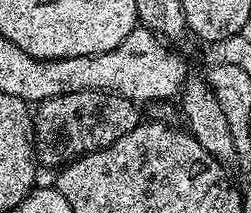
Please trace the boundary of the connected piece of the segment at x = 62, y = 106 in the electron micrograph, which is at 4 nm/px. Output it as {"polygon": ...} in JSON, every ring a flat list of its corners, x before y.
{"polygon":[[70,92,40,100,36,108,39,109,33,112,33,148,38,163,47,168,58,169,80,156,108,148,141,123,136,101,112,92]]}

